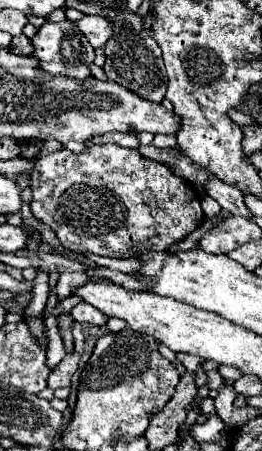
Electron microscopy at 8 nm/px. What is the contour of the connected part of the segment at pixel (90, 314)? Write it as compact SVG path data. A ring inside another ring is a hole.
M78 303L70 311L70 315L74 317L74 321L78 321L78 323L90 323L90 325L106 325L106 321L108 321L106 315L102 315L98 309L94 309L94 307L86 305L86 303Z

